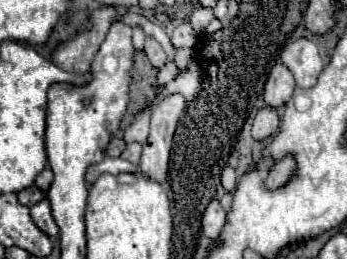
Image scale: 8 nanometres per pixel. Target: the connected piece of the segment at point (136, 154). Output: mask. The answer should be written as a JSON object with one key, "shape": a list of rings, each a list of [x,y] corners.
{"shape":[[[130,143],[130,145],[126,147],[126,151],[122,153],[122,157],[128,159],[128,161],[132,161],[134,165],[138,165],[140,155],[142,155],[142,145],[140,145],[140,143]]]}

